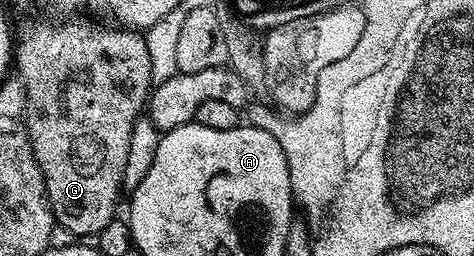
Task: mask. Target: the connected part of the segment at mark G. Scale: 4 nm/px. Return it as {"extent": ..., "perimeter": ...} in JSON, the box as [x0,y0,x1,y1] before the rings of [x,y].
{"extent":[16,20,154,238],"perimeter":[[[70,20],[57,28],[54,24],[30,24],[22,32],[22,41],[16,44],[16,72],[23,86],[26,87],[26,132],[30,136],[30,145],[34,151],[36,162],[44,174],[46,183],[46,198],[50,202],[50,209],[54,212],[57,227],[67,228],[71,237],[94,238],[108,226],[108,222],[115,219],[118,208],[118,192],[123,191],[122,179],[124,166],[128,166],[128,146],[132,142],[132,126],[143,115],[148,104],[148,97],[152,91],[150,79],[154,76],[154,64],[150,61],[150,48],[141,31],[109,26],[101,28],[90,20]]]}

